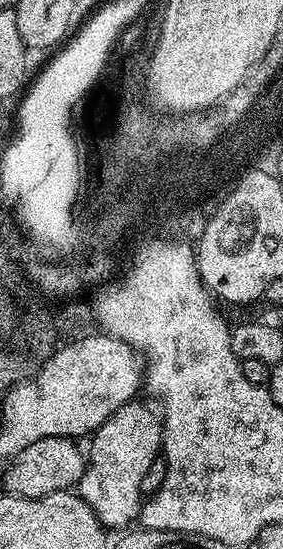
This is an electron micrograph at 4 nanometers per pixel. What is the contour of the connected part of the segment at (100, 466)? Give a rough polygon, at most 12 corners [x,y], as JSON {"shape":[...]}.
{"shape":[[136,398],[90,437],[77,494],[107,530],[136,523],[163,447]]}

